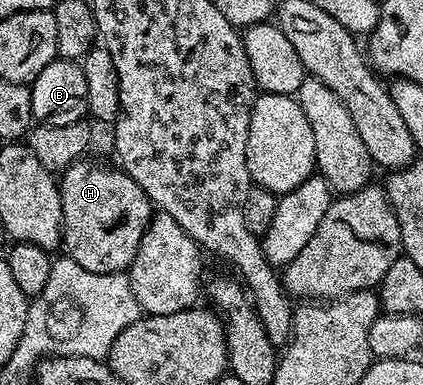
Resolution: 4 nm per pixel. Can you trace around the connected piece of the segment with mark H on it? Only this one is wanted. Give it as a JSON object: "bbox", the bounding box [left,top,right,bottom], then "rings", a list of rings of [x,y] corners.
{"bbox":[58,158,150,274],"rings":[[[79,158],[61,173],[58,185],[65,255],[92,274],[125,273],[150,225],[150,199],[130,175],[114,168],[93,164],[90,158]]]}

